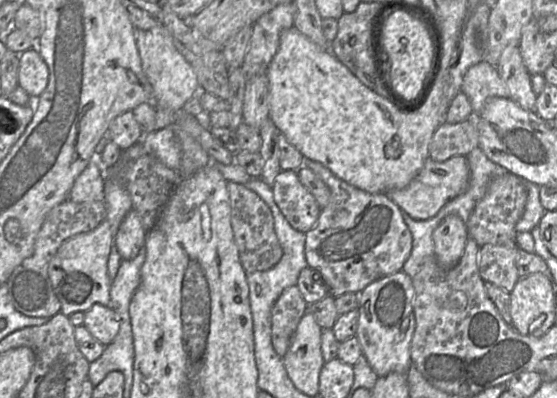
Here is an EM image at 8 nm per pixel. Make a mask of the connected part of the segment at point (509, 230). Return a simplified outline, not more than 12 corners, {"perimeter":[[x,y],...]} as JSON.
{"perimeter":[[511,172],[492,178],[466,223],[469,238],[515,243],[528,195]]}

